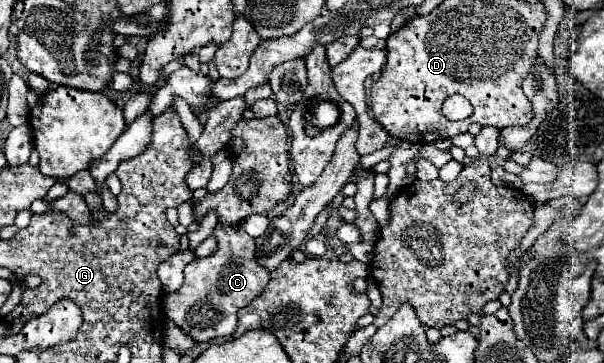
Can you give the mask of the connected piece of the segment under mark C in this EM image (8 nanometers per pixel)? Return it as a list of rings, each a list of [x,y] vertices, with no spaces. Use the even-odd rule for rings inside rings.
[[[217,225],[213,237],[219,247],[211,257],[193,259],[185,267],[183,285],[167,295],[167,317],[183,329],[193,341],[211,341],[215,337],[233,335],[237,327],[237,311],[247,307],[267,285],[269,269],[257,263],[255,239],[251,239],[241,225]]]

